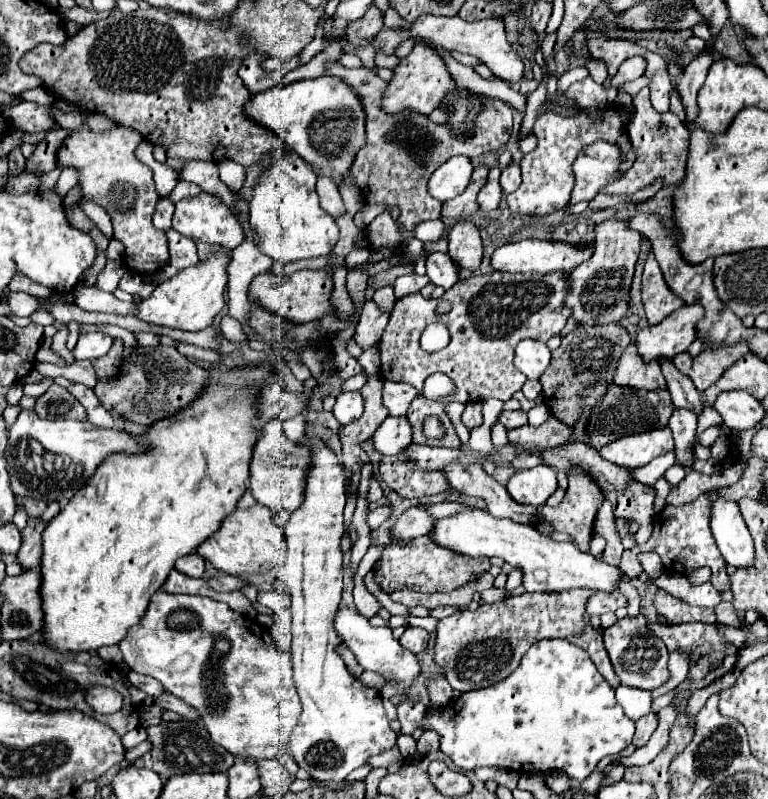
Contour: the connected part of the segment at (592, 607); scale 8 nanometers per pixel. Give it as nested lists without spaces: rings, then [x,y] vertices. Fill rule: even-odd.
[[[596,592],[586,602],[586,612],[590,616],[602,616],[606,612],[614,612],[620,606],[626,606],[626,598],[618,592],[618,596],[606,596],[604,592]]]

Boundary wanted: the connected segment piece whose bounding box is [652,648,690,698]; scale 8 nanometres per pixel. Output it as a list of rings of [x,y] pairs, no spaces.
[[[682,648],[670,652],[670,660],[668,660],[670,680],[666,682],[666,686],[662,686],[662,688],[658,688],[658,690],[652,692],[654,698],[658,698],[660,694],[666,694],[668,690],[676,688],[682,680],[686,680],[686,676],[688,676],[688,658],[690,658],[690,654],[686,650],[682,650]]]

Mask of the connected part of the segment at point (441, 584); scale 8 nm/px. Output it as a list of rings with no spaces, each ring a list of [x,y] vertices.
[[[430,534],[420,536],[420,538],[410,538],[410,540],[392,540],[380,558],[380,568],[374,570],[378,584],[386,590],[416,590],[416,592],[450,592],[466,580],[470,580],[474,574],[484,572],[490,568],[490,558],[480,556],[472,558],[466,554],[458,554],[450,548],[444,548],[432,540]]]

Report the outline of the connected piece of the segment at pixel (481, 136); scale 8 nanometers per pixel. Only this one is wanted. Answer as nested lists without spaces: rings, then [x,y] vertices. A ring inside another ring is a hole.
[[[334,66],[330,68],[330,72],[326,74],[334,74],[334,76],[340,76],[344,78],[348,84],[352,84],[352,88],[358,92],[358,96],[362,96],[362,104],[366,104],[366,146],[358,152],[354,164],[352,164],[352,170],[350,170],[350,176],[346,178],[346,182],[354,182],[356,188],[360,190],[362,194],[362,200],[364,204],[382,204],[384,206],[384,212],[378,214],[368,226],[366,226],[366,238],[368,238],[368,244],[372,250],[376,248],[400,248],[408,238],[414,236],[414,230],[418,224],[426,222],[426,220],[436,220],[440,218],[440,208],[442,208],[442,202],[432,198],[430,192],[428,192],[428,180],[432,176],[432,172],[442,164],[446,162],[448,158],[452,156],[468,156],[468,158],[476,158],[476,156],[482,156],[486,152],[496,152],[498,148],[504,148],[506,142],[510,140],[510,134],[512,134],[512,108],[498,100],[498,98],[488,98],[488,96],[482,96],[480,102],[482,102],[482,112],[480,116],[476,118],[476,122],[472,124],[470,130],[454,130],[450,124],[436,124],[432,122],[428,116],[424,114],[418,114],[414,110],[402,110],[402,112],[396,112],[396,114],[388,114],[382,110],[382,96],[388,88],[388,82],[386,80],[380,80],[380,76],[370,70],[370,68],[360,68],[360,70],[346,70],[344,66]],[[390,206],[398,206],[400,210],[400,216],[398,216],[398,222],[392,218],[390,214]]]

